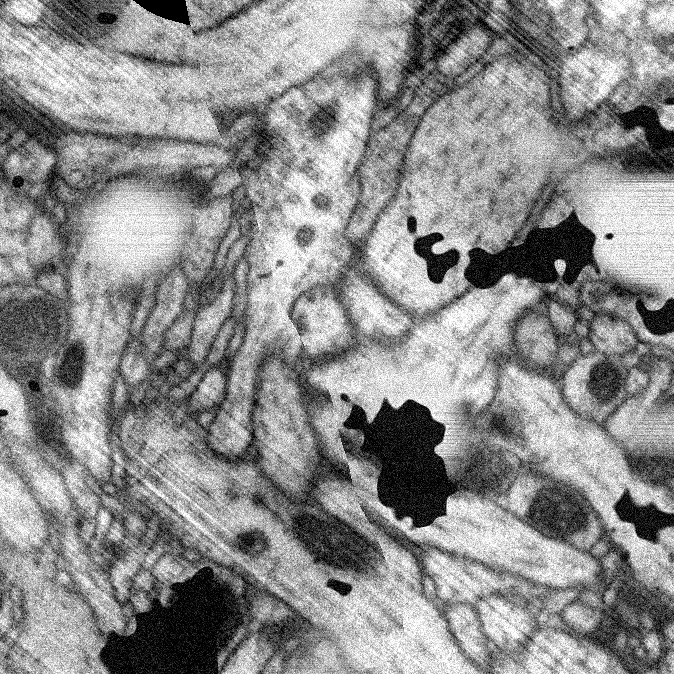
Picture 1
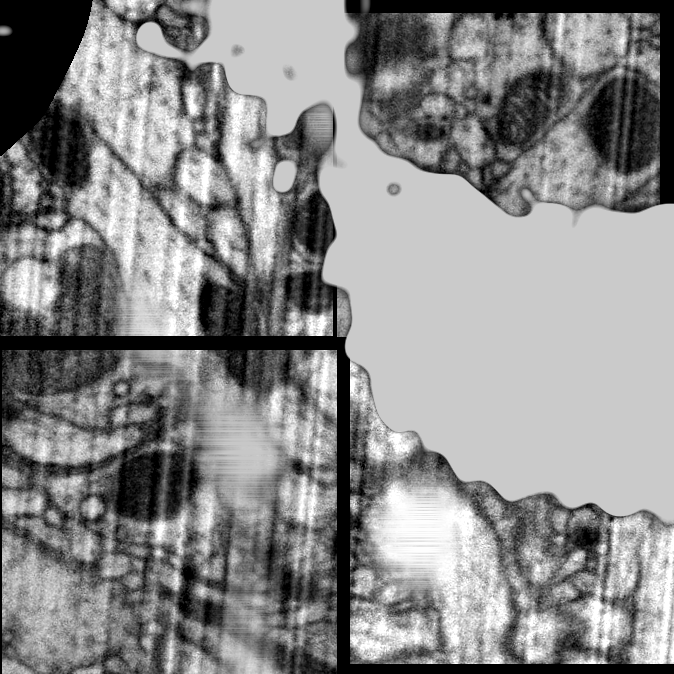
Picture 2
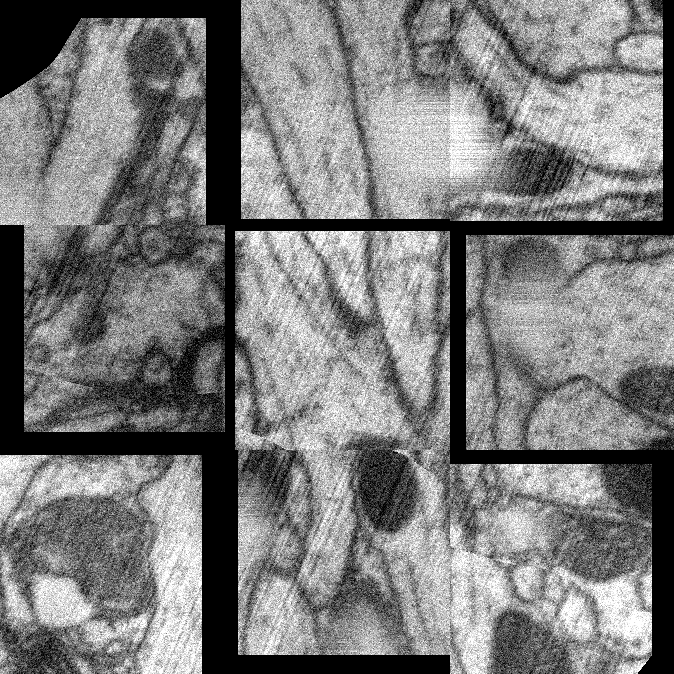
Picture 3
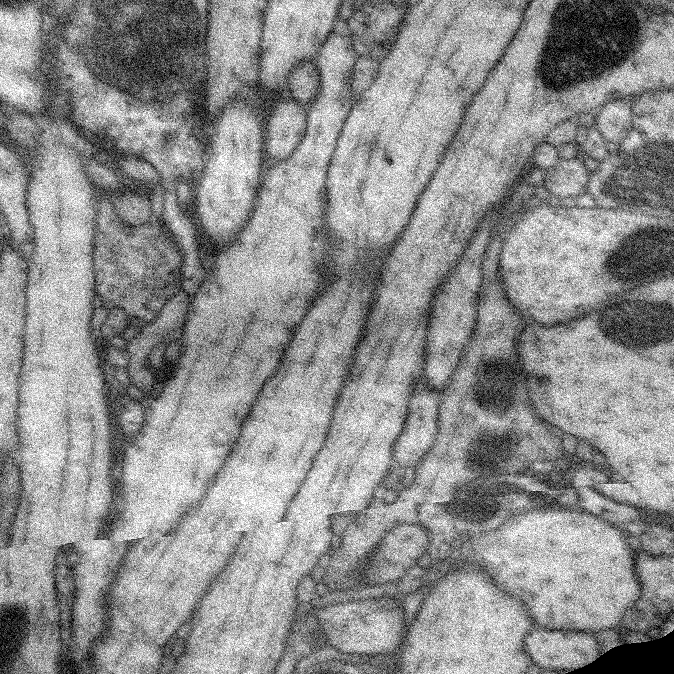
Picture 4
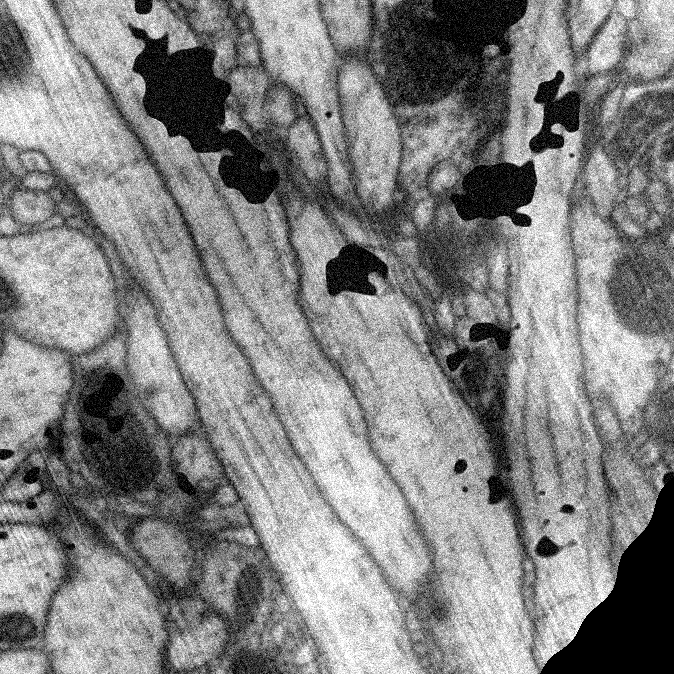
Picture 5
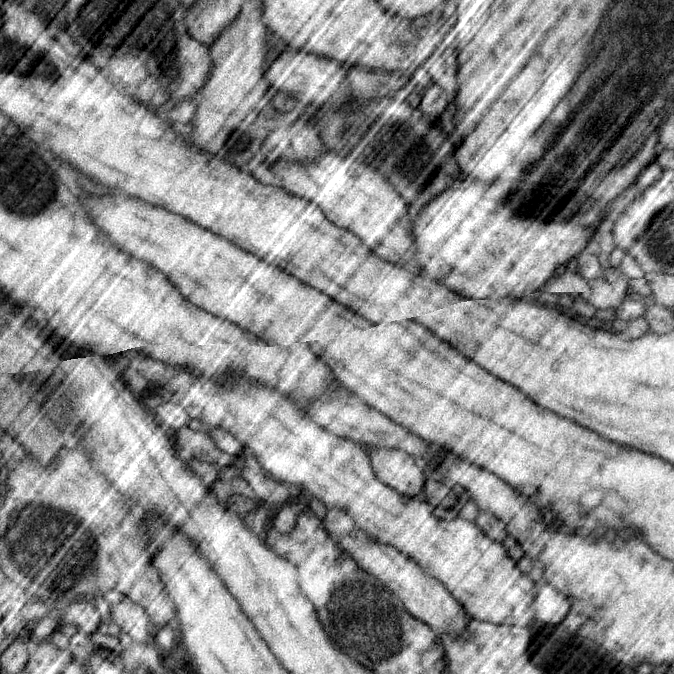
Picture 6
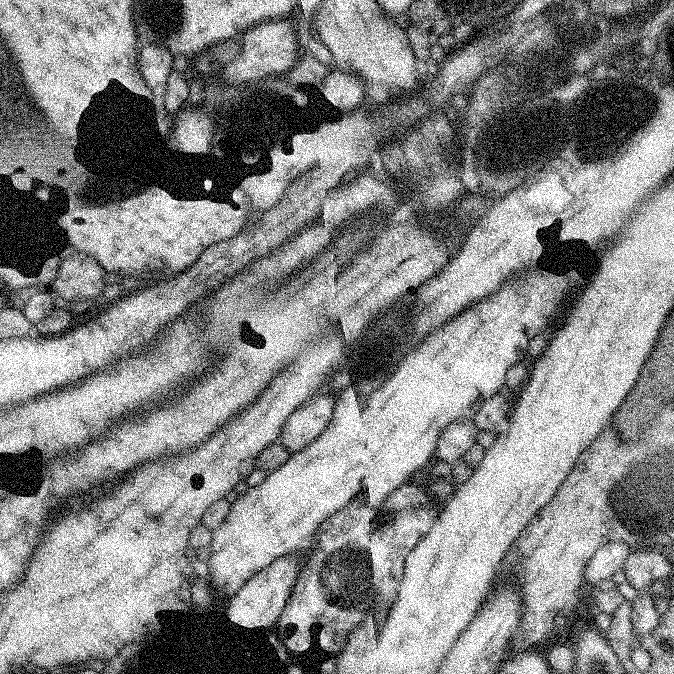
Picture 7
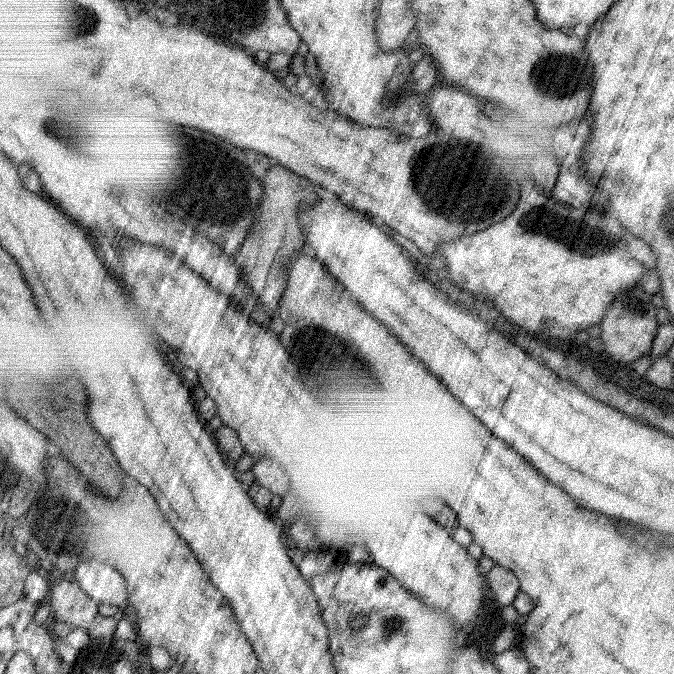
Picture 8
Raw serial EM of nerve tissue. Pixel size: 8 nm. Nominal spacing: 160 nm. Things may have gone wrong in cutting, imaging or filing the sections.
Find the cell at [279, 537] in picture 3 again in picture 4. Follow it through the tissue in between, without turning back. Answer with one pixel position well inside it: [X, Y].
[302, 81]

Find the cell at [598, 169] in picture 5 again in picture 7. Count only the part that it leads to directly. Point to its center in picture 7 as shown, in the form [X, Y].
[607, 560]

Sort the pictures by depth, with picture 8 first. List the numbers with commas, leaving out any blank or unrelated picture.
8, 7, 6, 5, 4, 3, 2, 1

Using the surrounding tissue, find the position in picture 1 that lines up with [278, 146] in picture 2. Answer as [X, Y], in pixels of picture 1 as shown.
[539, 526]

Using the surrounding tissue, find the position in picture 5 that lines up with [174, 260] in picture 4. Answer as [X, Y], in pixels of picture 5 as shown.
[429, 254]

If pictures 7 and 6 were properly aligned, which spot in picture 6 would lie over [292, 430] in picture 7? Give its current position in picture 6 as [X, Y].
[407, 463]

